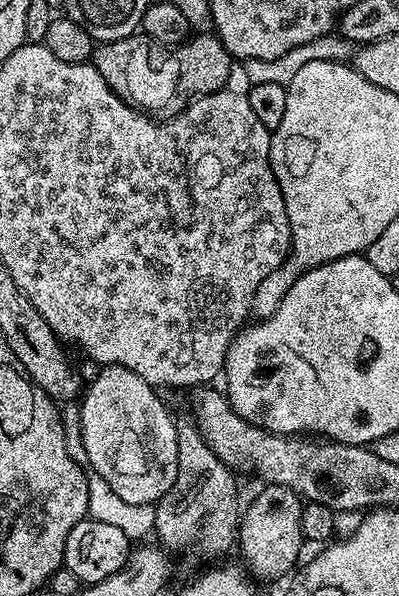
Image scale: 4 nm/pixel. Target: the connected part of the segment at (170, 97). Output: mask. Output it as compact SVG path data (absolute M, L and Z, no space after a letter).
M137 33L134 35L128 35L124 39L118 41L110 41L109 43L100 43L92 52L90 62L93 67L98 69L98 73L102 73L102 77L106 81L106 85L110 85L110 89L113 93L120 98L124 103L130 104L135 111L139 111L157 121L163 121L165 119L174 118L180 111L184 110L193 99L202 96L209 95L215 91L225 90L228 78L232 75L232 66L234 66L234 60L231 55L228 54L228 50L220 44L220 40L216 38L215 34L208 33L208 35L200 35L204 33L196 33L191 36L187 41L173 47L166 47L162 43L156 43L154 40L149 39L147 35L143 33Z

